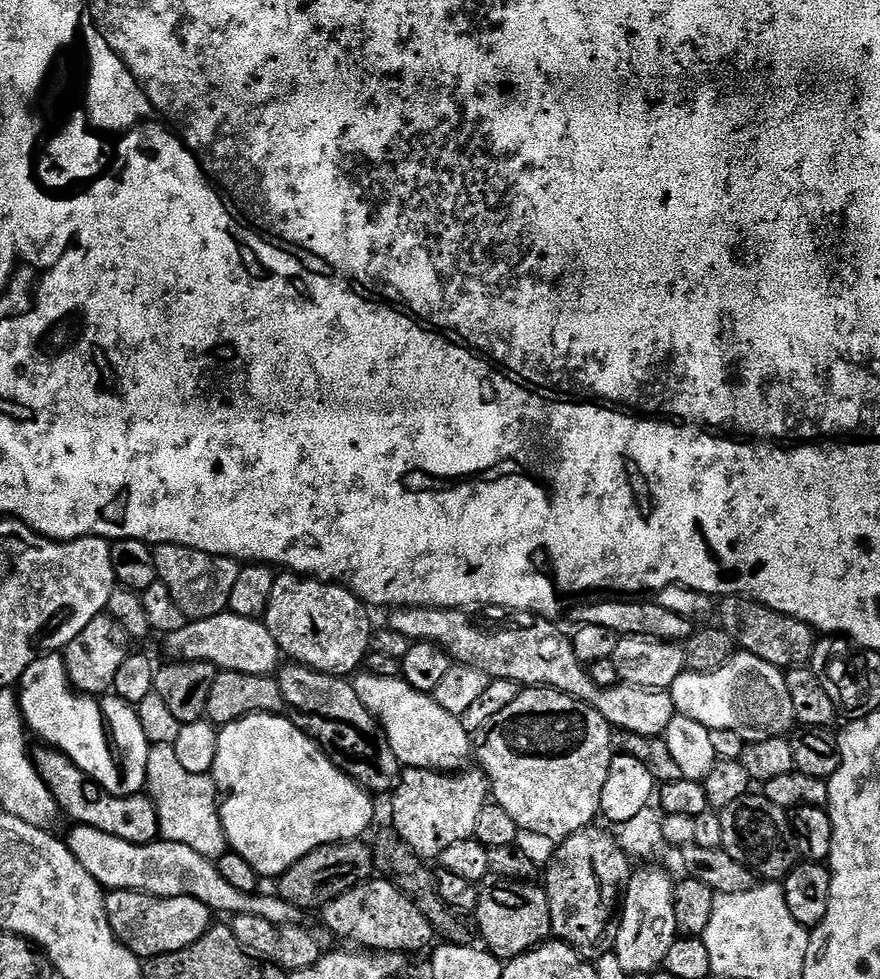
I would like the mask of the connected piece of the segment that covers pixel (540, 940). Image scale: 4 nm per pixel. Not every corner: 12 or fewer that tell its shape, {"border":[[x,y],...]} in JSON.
{"border":[[539,883],[480,888],[479,939],[502,962],[552,936]]}

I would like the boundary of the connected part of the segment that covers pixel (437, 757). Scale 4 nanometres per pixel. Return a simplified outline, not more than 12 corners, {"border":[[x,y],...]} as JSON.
{"border":[[360,675],[358,698],[404,768],[473,755],[463,719],[400,676]]}

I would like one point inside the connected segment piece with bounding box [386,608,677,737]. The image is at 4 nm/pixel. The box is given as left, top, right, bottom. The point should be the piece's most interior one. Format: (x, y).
(538, 655)

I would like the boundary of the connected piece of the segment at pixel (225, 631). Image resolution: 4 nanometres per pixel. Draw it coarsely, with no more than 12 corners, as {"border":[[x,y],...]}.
{"border":[[227,610],[167,633],[172,660],[270,676],[282,653]]}

